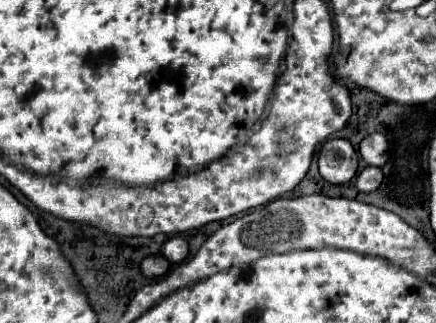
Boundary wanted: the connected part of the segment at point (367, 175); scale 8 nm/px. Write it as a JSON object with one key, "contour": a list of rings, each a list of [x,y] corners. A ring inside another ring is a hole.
{"contour":[[[366,166],[358,176],[356,176],[356,188],[358,192],[374,192],[382,182],[382,174],[380,168],[374,166]]]}

